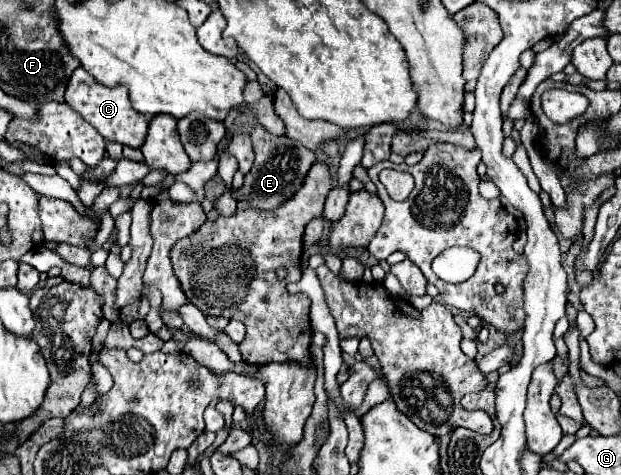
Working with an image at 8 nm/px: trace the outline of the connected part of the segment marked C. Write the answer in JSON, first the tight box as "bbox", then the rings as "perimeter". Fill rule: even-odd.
{"bbox":[65,68,147,148],"perimeter":[[[77,68],[69,80],[67,92],[65,92],[65,102],[83,116],[97,132],[111,142],[121,142],[131,148],[141,148],[147,136],[147,118],[141,116],[139,112],[133,112],[133,106],[129,104],[129,94],[127,88],[109,88],[99,84],[91,74],[87,74],[85,68]]]}

